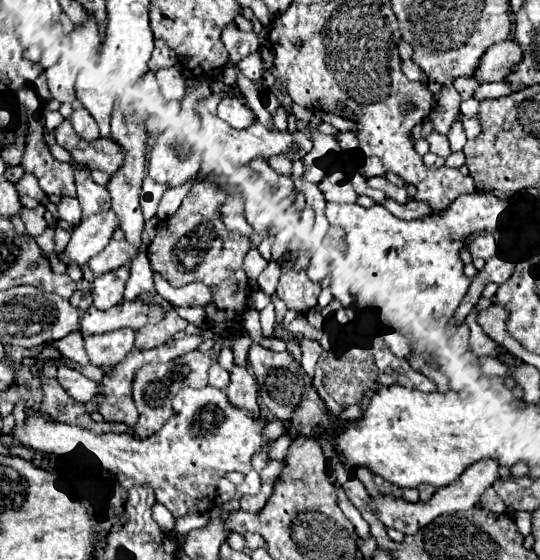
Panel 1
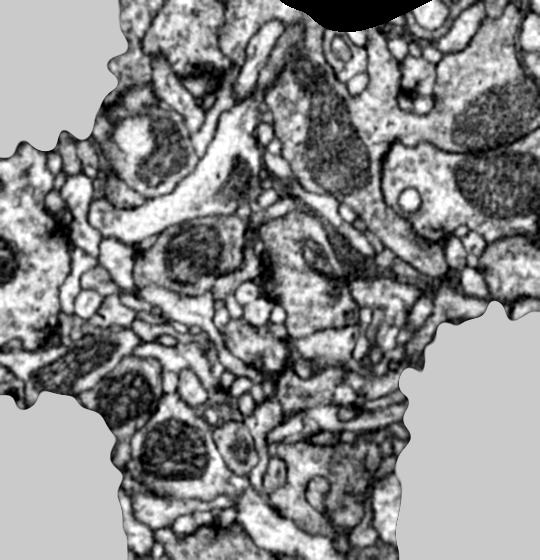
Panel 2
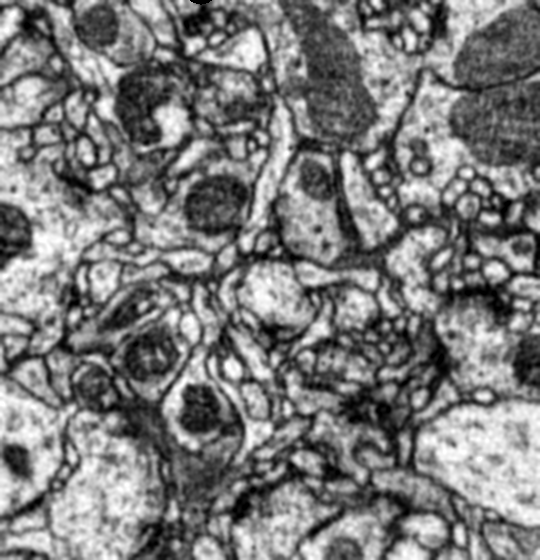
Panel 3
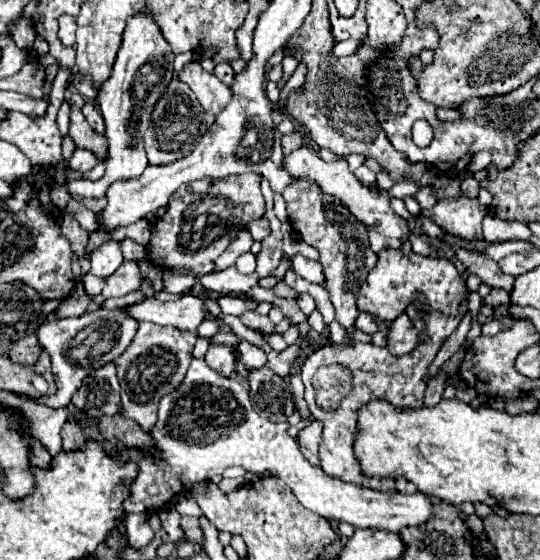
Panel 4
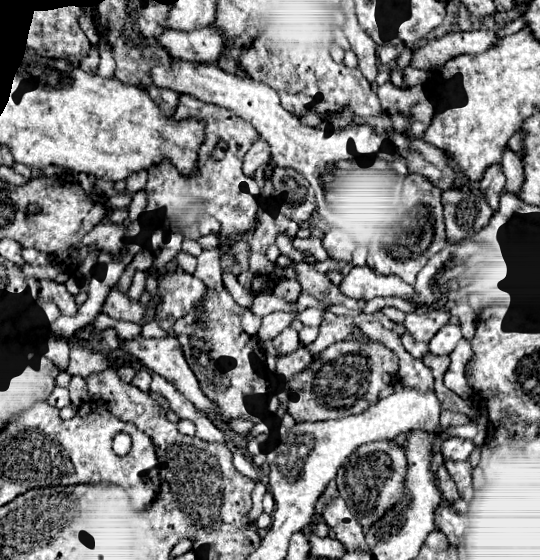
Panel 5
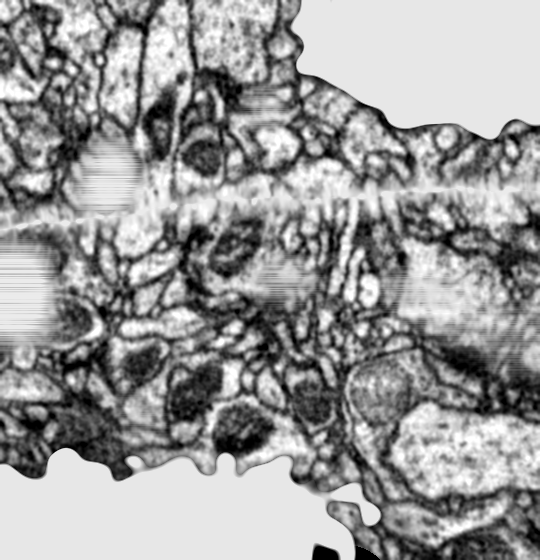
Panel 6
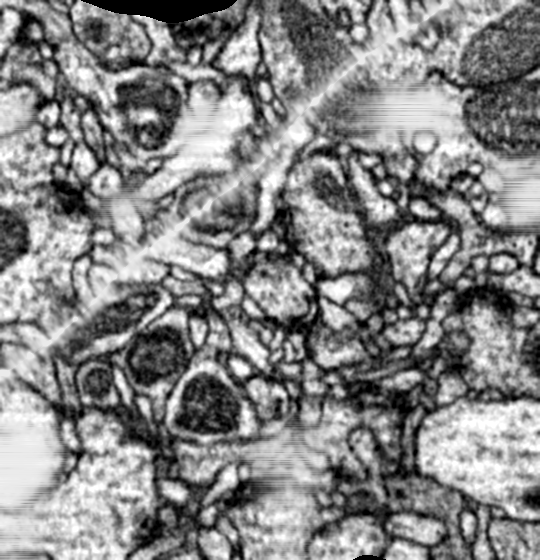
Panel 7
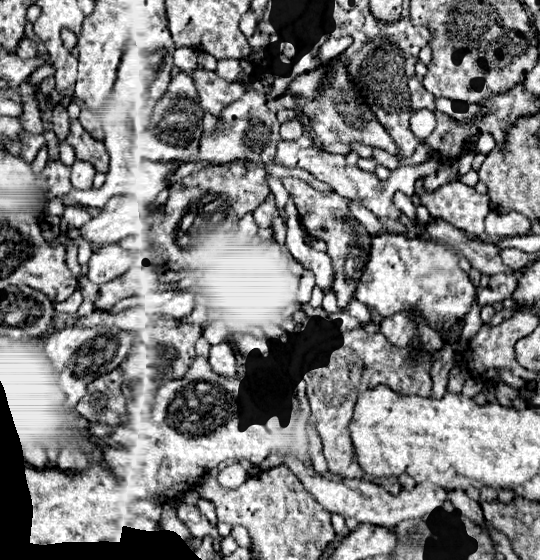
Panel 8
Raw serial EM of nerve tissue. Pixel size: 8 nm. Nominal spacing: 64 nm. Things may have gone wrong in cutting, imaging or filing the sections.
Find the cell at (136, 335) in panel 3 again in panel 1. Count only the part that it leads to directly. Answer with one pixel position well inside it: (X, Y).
(156, 386)

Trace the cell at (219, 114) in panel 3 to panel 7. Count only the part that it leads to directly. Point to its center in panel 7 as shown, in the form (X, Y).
(202, 95)

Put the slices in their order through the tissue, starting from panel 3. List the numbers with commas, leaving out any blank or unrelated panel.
3, 7, 2, 5, 4, 8, 6, 1

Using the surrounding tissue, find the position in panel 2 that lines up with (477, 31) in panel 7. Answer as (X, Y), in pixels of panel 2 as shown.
(468, 96)

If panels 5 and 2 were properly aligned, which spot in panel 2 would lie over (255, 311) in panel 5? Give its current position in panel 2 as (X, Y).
(278, 327)

